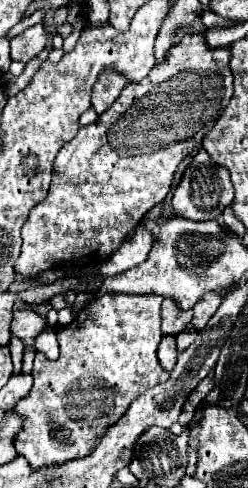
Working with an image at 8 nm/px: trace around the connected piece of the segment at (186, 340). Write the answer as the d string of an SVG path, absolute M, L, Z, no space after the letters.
M188 325L188 329L186 331L182 331L182 335L176 335L176 343L178 343L178 351L184 351L184 349L188 349L192 343L194 343L194 339L196 339L196 331Z

